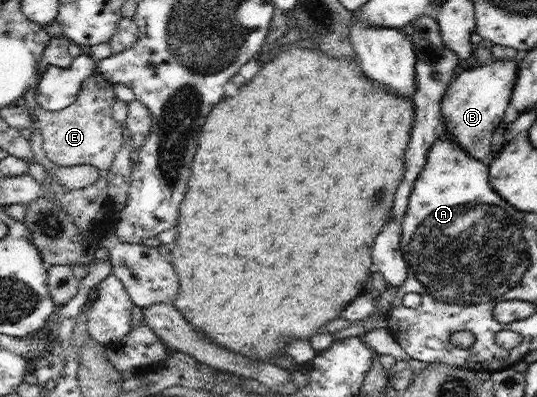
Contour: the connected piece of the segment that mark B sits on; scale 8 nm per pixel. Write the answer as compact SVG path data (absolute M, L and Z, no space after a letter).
M519 57L514 60L492 60L478 68L464 70L450 81L441 100L441 113L448 133L466 152L475 159L484 160L491 156L492 134L500 122L511 116L511 92L518 76Z

